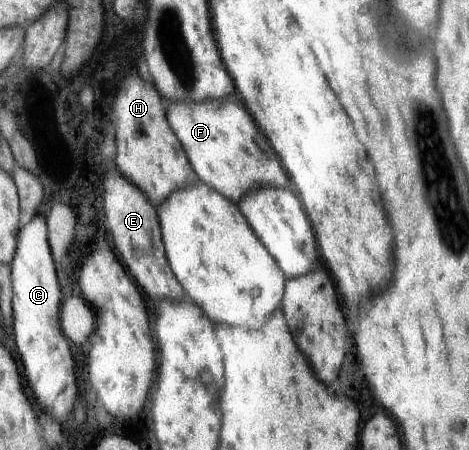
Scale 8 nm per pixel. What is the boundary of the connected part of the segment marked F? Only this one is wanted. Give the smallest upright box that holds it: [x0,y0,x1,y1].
[168,99,288,204]

